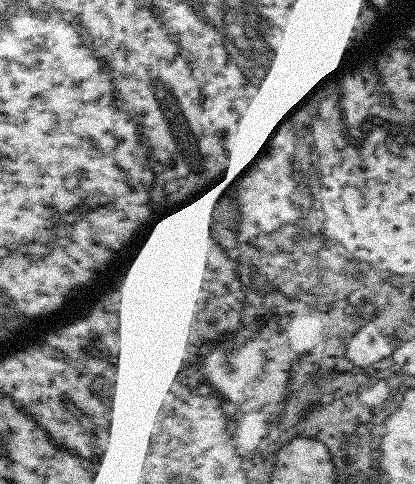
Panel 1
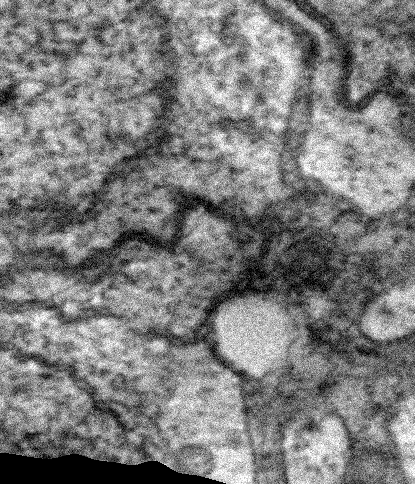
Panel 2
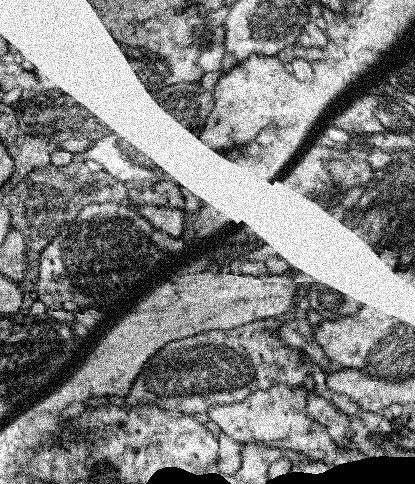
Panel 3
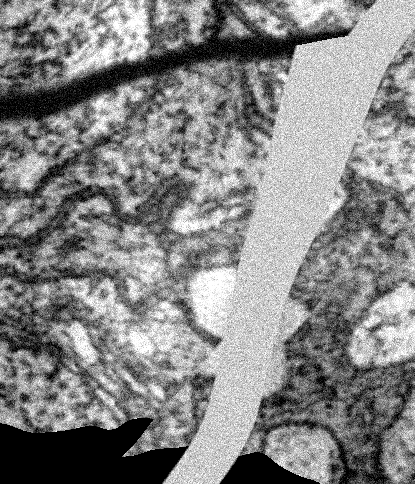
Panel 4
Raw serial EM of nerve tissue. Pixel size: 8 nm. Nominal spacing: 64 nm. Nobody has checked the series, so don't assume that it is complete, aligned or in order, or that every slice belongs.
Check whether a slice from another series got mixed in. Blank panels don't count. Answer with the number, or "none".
3

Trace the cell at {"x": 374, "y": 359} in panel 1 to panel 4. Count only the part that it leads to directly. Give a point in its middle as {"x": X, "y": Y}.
{"x": 401, "y": 325}

